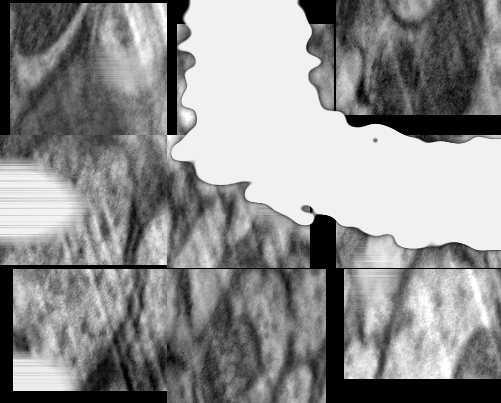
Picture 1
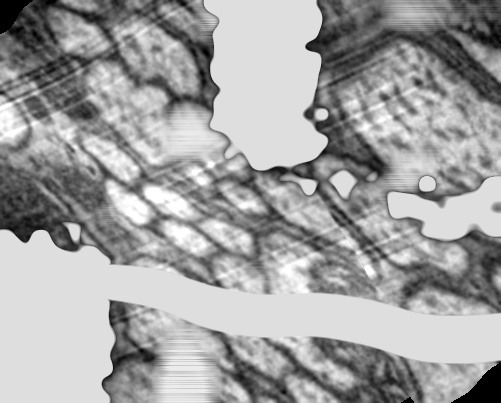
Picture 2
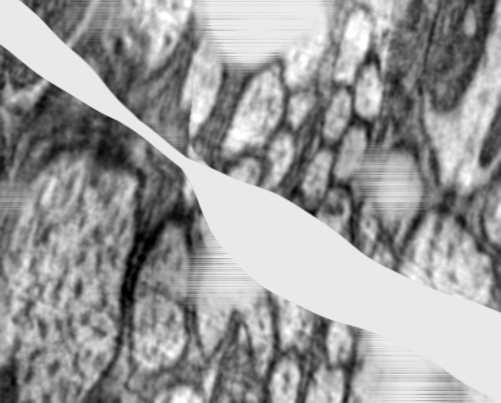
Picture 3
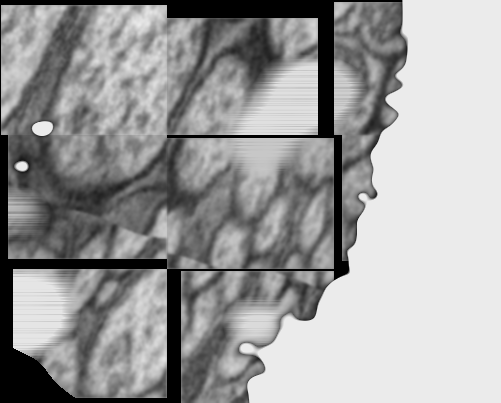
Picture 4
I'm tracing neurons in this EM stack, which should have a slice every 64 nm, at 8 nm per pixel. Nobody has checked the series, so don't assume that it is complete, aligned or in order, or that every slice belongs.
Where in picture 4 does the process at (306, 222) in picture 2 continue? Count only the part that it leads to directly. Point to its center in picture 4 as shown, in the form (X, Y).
(257, 180)

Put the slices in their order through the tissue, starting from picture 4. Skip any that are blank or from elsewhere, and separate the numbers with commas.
4, 3, 1, 2

